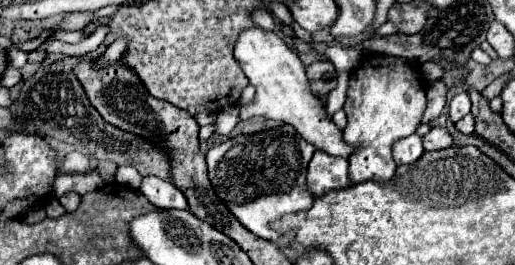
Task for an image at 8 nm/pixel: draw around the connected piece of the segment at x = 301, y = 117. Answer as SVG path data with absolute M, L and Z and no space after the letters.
M262 28L244 30L236 42L234 56L240 62L250 84L256 88L254 100L240 108L240 120L248 120L252 116L266 116L294 126L298 134L306 138L306 142L326 154L348 158L354 152L354 148L346 146L346 142L342 140L342 130L326 116L322 100L312 94L306 68L300 62L298 54L292 52L276 32L268 32Z

